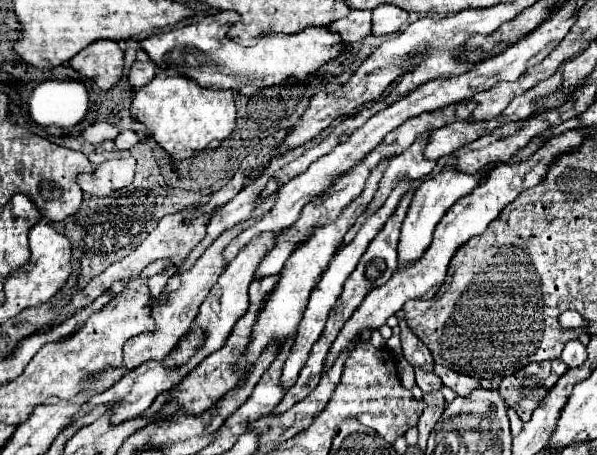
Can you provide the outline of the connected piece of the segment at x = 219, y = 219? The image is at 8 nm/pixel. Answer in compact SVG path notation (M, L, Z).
M323 134L315 136L315 140L311 140L311 144L303 146L303 148L295 148L295 150L291 150L291 152L285 152L285 154L279 156L279 158L273 158L273 160L269 162L269 166L261 172L259 178L255 178L249 186L245 186L233 200L229 200L229 202L223 204L221 208L217 208L217 210L213 212L209 224L207 224L207 244L215 242L215 238L217 238L221 232L233 228L235 224L239 224L239 222L243 222L243 220L249 220L249 218L253 216L257 204L259 204L259 198L257 198L257 196L259 196L259 192L265 188L267 180L269 180L279 168L283 168L285 164L289 164L291 160L295 160L299 154L303 154L303 150L307 150L309 146L319 144L319 140L323 140L321 136L323 136Z

